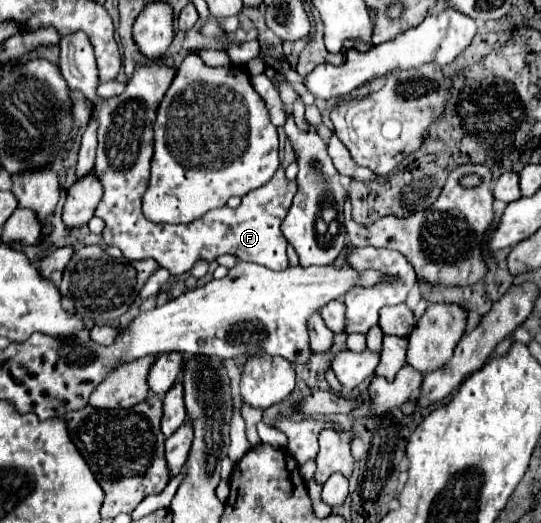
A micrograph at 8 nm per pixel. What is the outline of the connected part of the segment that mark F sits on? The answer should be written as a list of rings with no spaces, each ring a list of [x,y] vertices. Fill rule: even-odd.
[[[74,32],[60,40],[60,70],[70,86],[78,90],[92,104],[92,118],[98,122],[98,150],[94,174],[104,186],[104,196],[96,208],[96,216],[106,222],[102,232],[108,246],[122,250],[128,260],[154,258],[170,274],[188,272],[198,260],[214,262],[222,254],[234,254],[238,260],[256,262],[270,270],[284,270],[288,266],[286,238],[280,230],[292,198],[296,194],[296,180],[288,180],[284,166],[264,186],[248,192],[238,208],[222,206],[210,210],[190,224],[154,224],[142,214],[142,196],[150,180],[152,160],[152,128],[158,104],[162,102],[168,86],[172,84],[174,70],[168,66],[140,66],[130,78],[120,96],[100,98],[96,86],[100,82],[94,48],[84,32]]]

